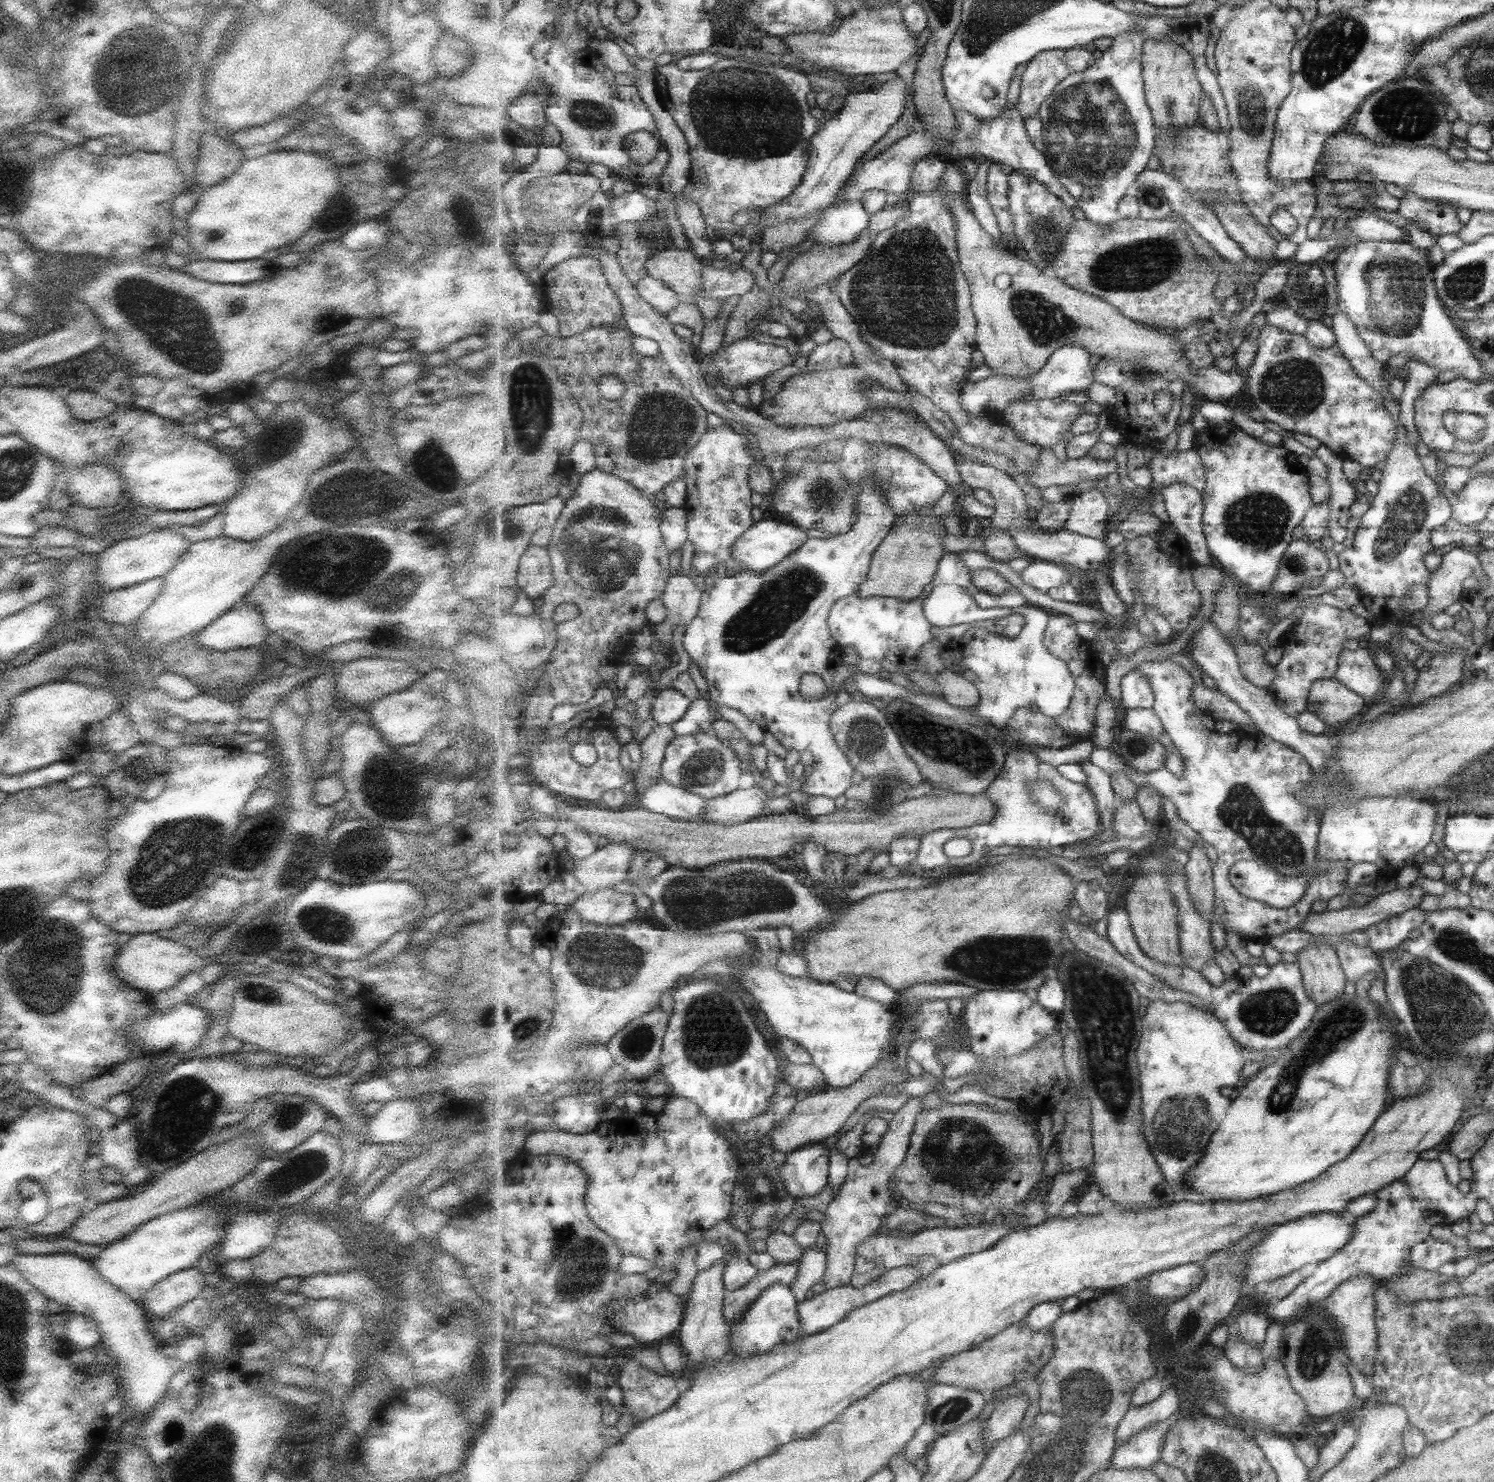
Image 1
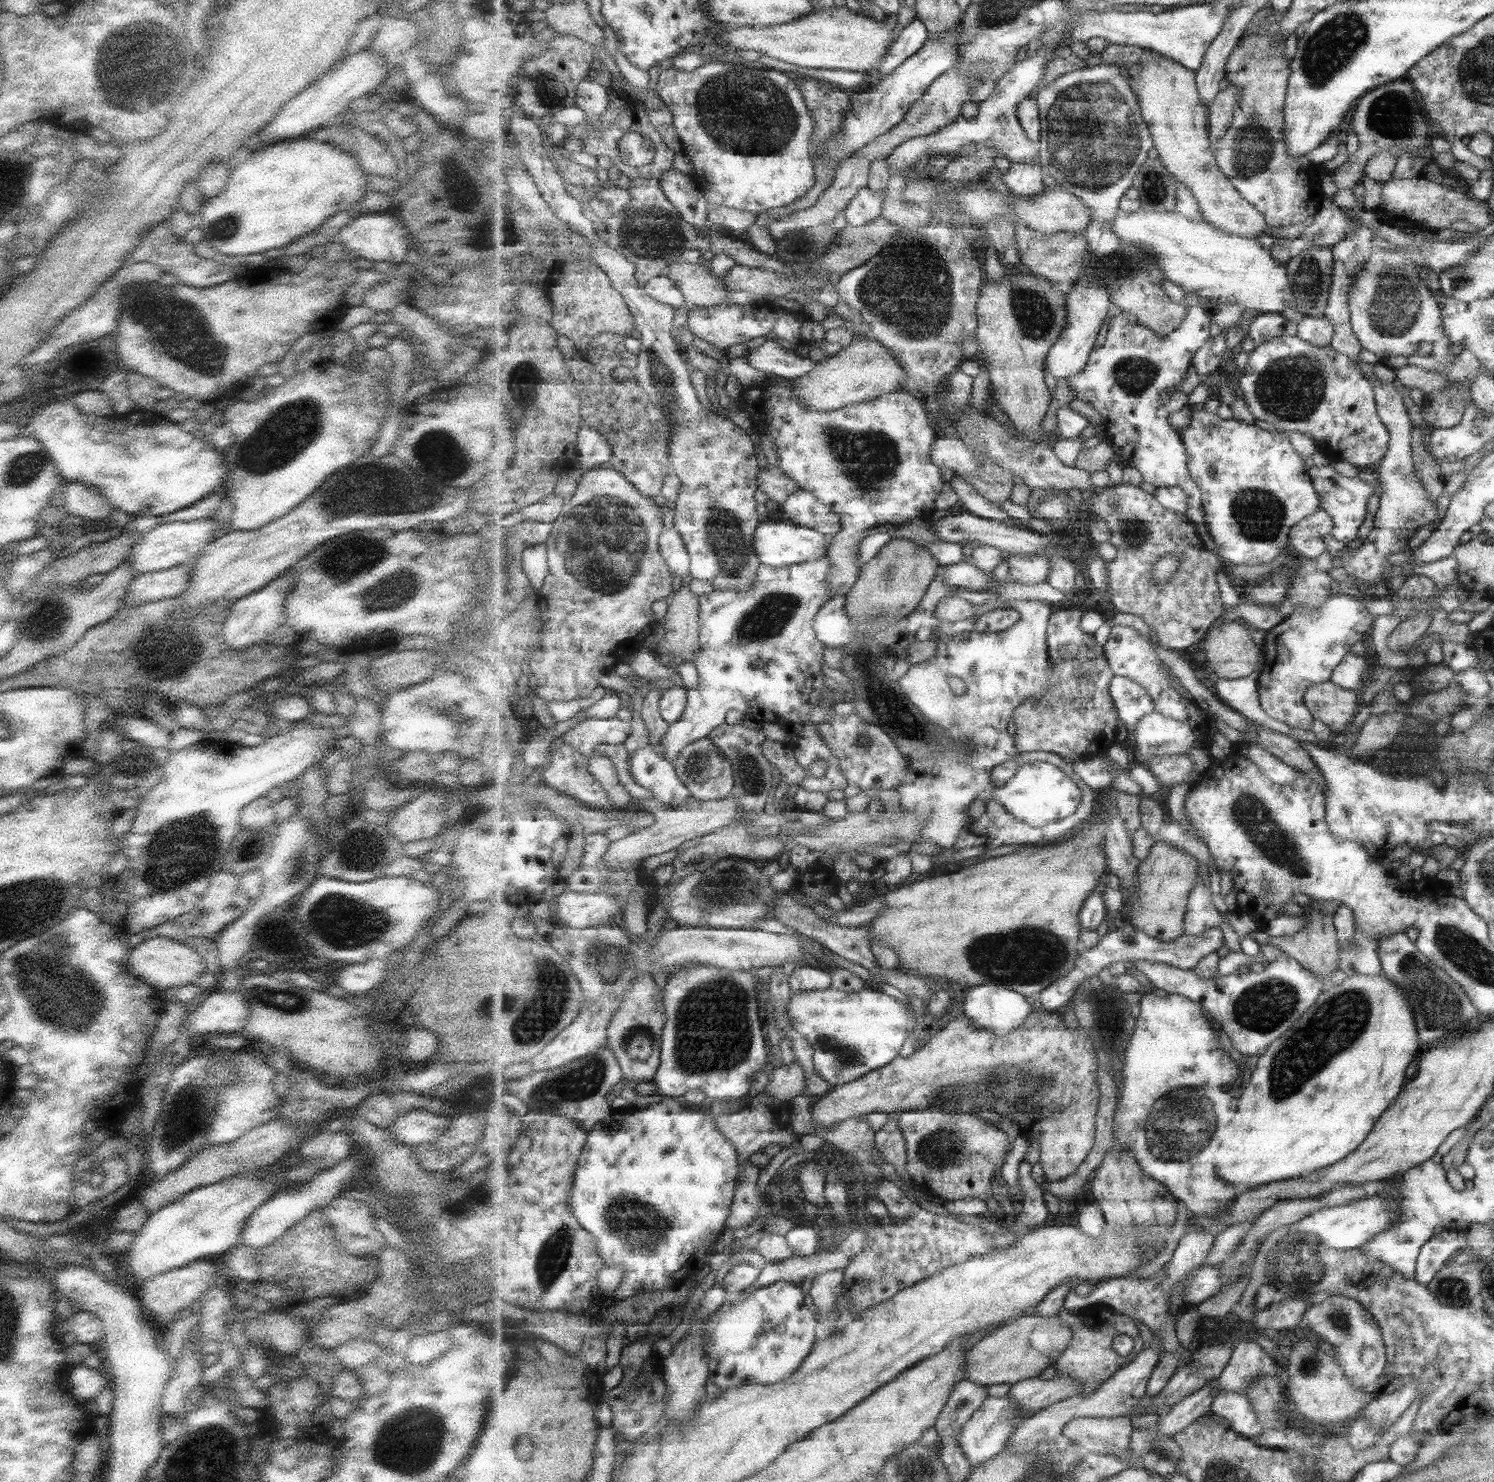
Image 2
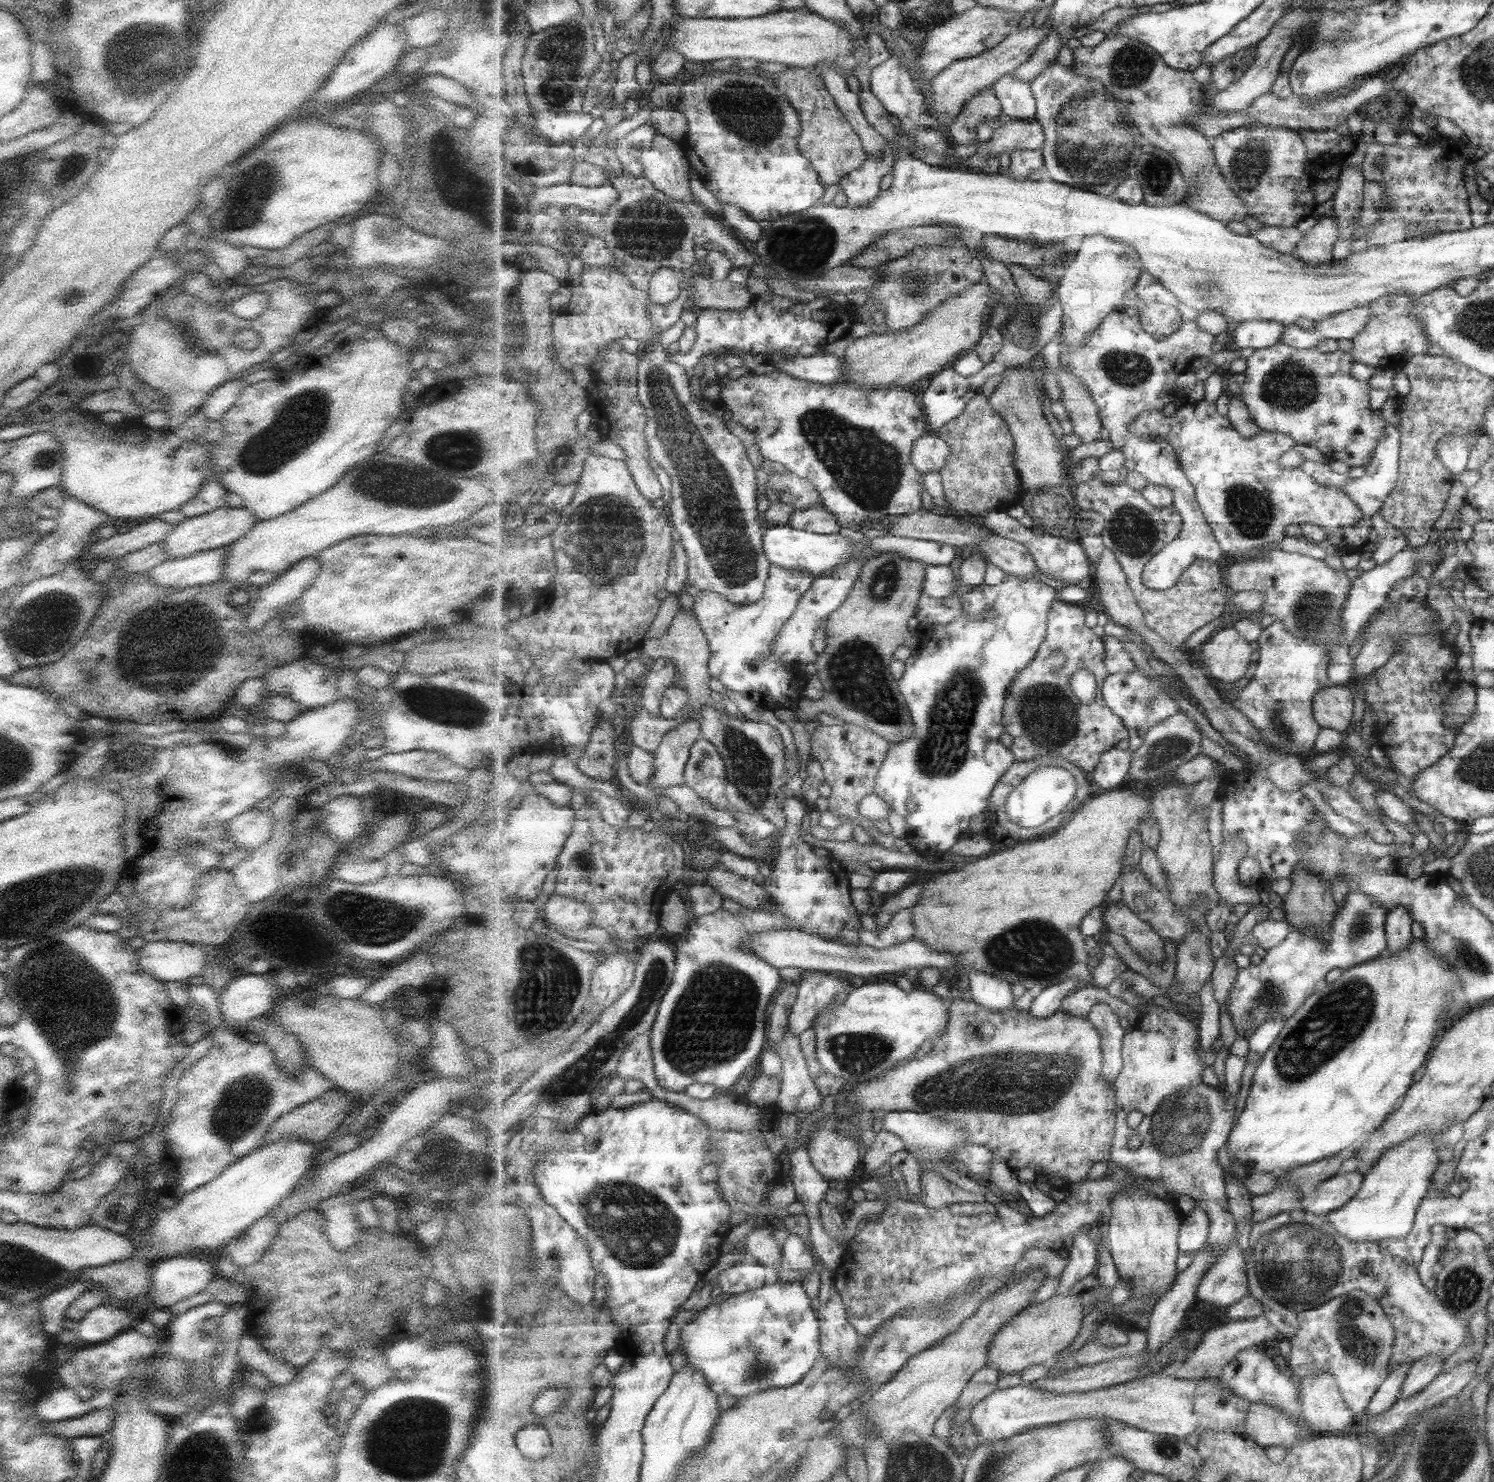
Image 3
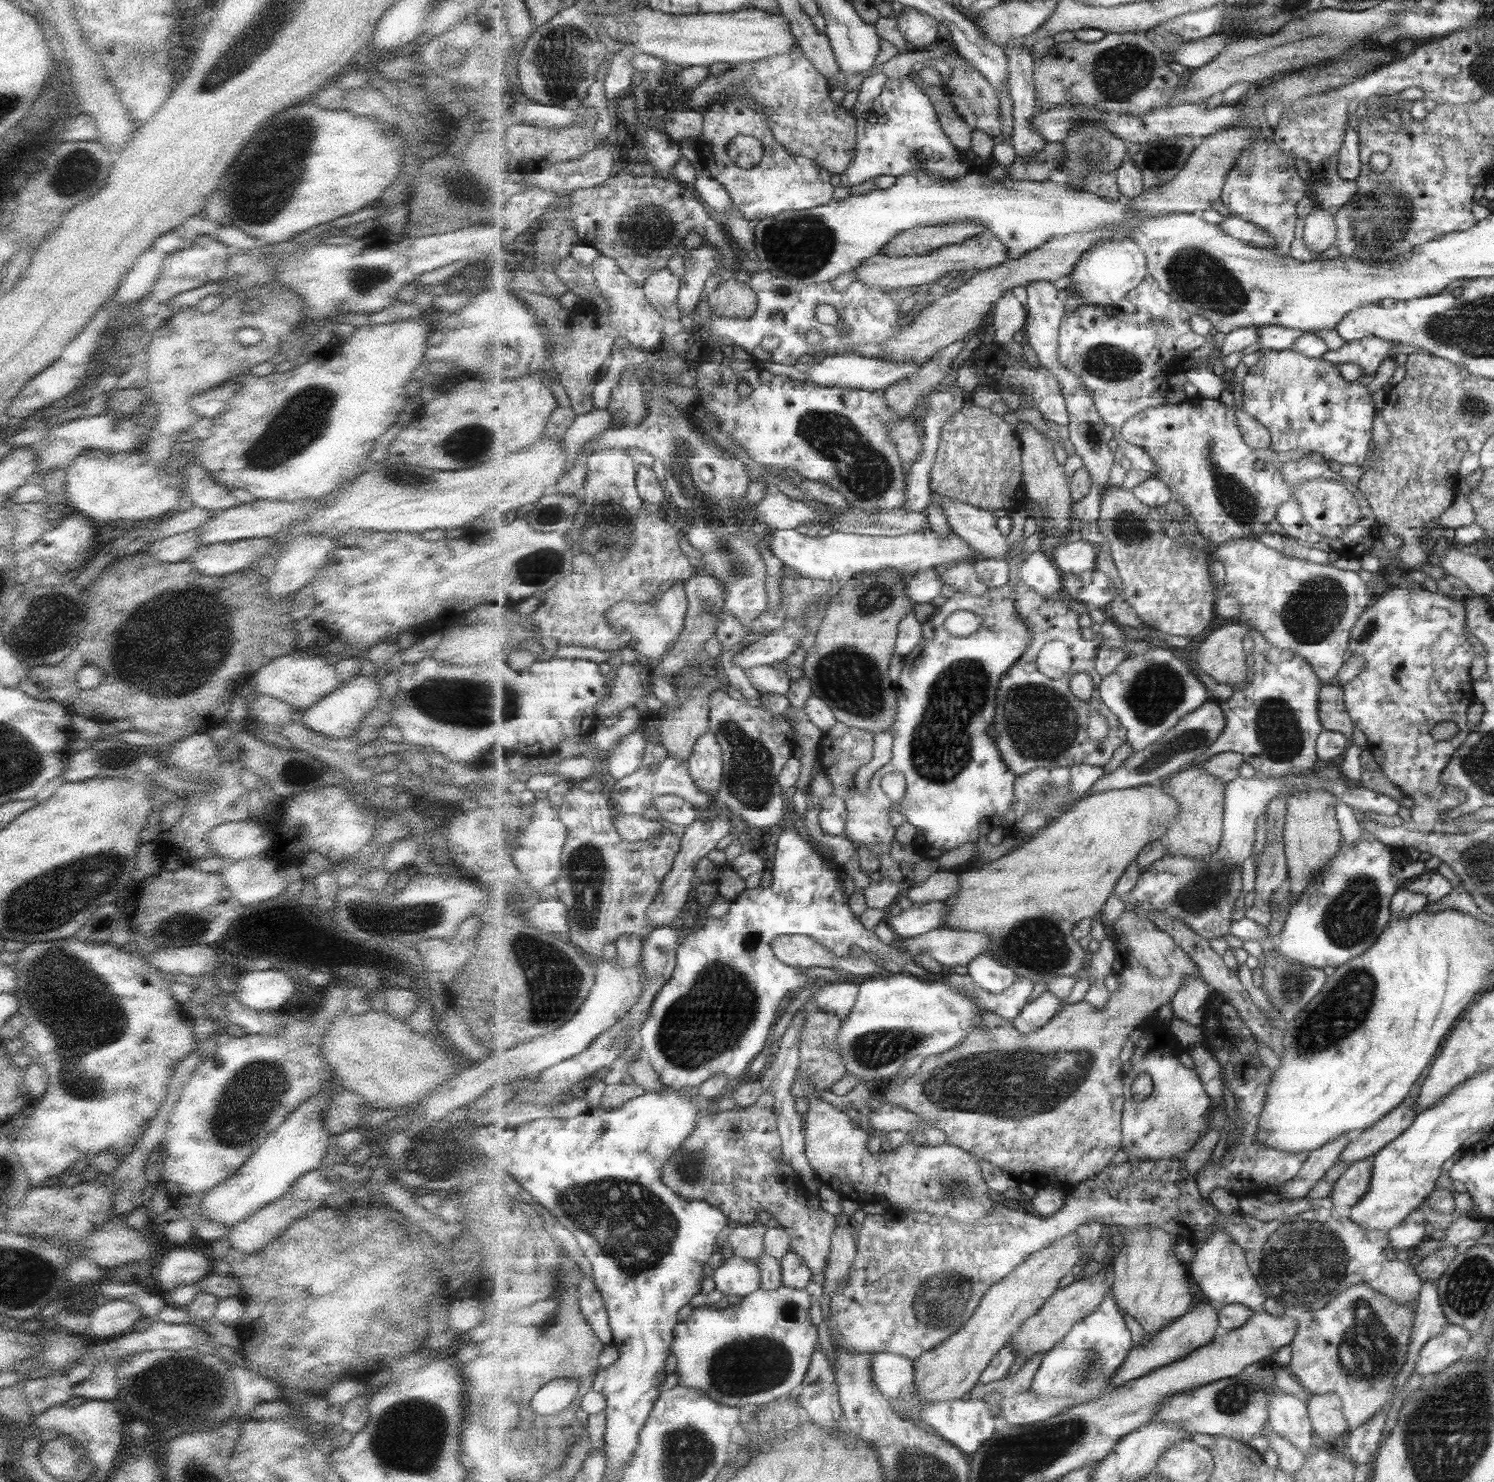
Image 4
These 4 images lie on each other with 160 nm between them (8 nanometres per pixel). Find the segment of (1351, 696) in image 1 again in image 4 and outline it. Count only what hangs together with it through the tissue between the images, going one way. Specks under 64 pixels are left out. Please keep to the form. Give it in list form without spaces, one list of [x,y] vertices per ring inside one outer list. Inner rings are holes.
[[[1324,684],[1318,699],[1319,718],[1323,726],[1327,730],[1342,732],[1351,740],[1356,726],[1351,715],[1347,712],[1343,686],[1339,684]]]

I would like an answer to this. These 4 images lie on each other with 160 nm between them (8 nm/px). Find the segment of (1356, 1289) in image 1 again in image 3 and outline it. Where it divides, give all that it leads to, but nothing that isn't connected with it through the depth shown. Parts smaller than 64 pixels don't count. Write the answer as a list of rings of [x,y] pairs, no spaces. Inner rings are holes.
[[[1365,1291],[1350,1292],[1313,1310],[1297,1314],[1299,1329],[1296,1335],[1288,1337],[1292,1351],[1287,1356],[1287,1370],[1297,1380],[1309,1378],[1312,1374],[1331,1373],[1338,1382],[1339,1391],[1358,1419],[1365,1416],[1373,1396],[1390,1376],[1390,1363],[1395,1346],[1395,1328],[1382,1304]]]

